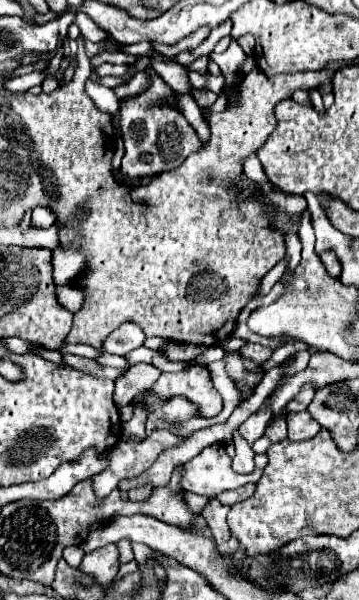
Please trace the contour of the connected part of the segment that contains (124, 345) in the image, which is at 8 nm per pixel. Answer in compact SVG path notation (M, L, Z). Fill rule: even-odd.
M123 323L105 341L105 351L113 355L125 355L135 347L141 347L145 335L137 323Z

